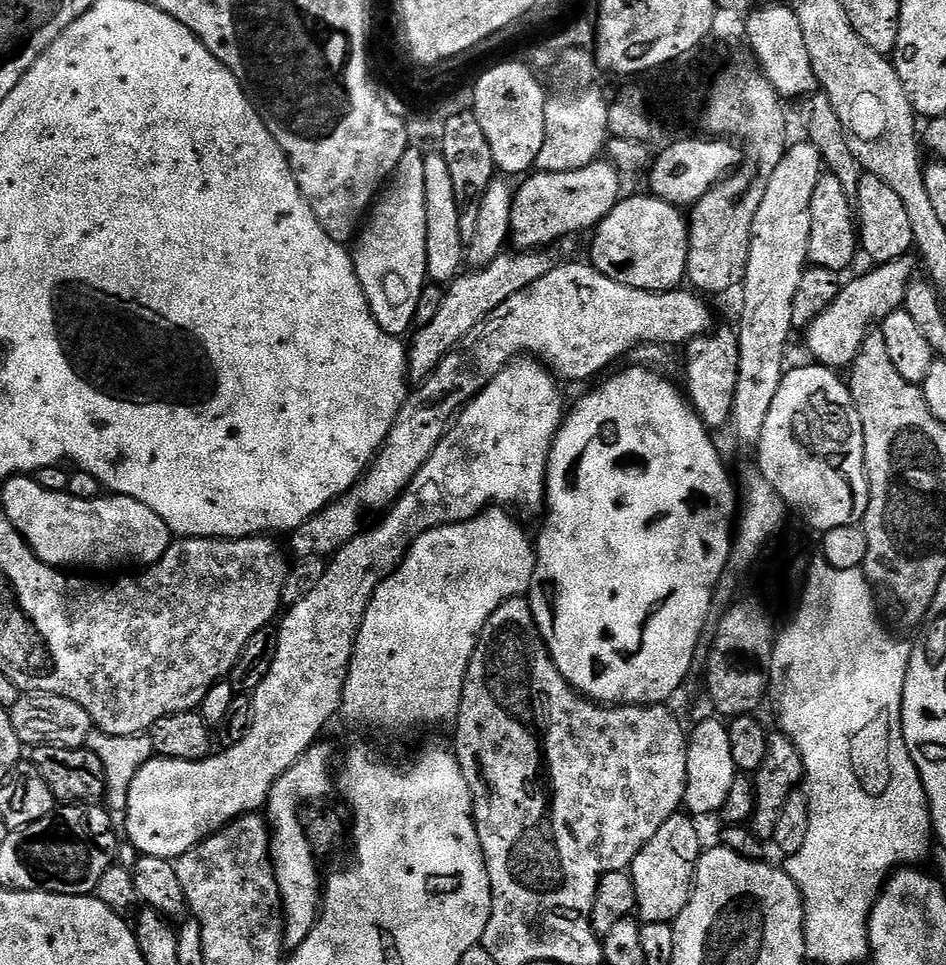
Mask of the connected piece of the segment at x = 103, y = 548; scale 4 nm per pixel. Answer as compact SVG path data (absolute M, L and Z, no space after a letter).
M21 474L3 481L4 504L2 510L10 518L10 522L18 530L18 534L27 544L28 549L46 562L51 568L61 570L80 570L76 568L128 568L124 570L143 570L157 564L166 554L174 537L169 532L166 522L150 510L150 506L142 506L134 498L115 494L101 495L98 500L74 498L67 492L51 492L35 480L31 475Z

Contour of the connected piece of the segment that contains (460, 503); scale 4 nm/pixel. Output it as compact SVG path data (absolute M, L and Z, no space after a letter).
M520 358L515 362L507 365L503 371L498 373L491 383L487 384L481 392L471 401L460 409L455 417L454 426L449 427L444 433L444 437L438 442L438 446L430 454L430 458L422 467L419 474L416 475L415 483L417 485L424 484L421 488L413 487L411 490L405 491L404 495L387 509L385 518L381 524L376 524L372 529L361 531L359 536L354 537L350 542L346 542L346 546L338 549L335 556L327 561L324 573L316 580L316 585L307 593L301 595L300 601L291 605L283 613L282 619L278 624L276 633L276 641L278 642L278 650L274 654L274 662L270 666L270 674L266 674L266 678L262 678L262 686L258 686L255 692L251 693L252 701L252 725L246 734L246 738L242 742L238 742L238 746L223 749L219 754L209 755L207 760L166 760L163 758L153 758L148 760L142 766L142 770L134 778L132 789L128 795L128 808L122 813L124 820L124 828L128 831L126 840L133 844L140 856L153 856L154 858L162 858L163 860L171 860L173 862L179 860L182 854L186 854L194 846L201 844L207 836L212 836L220 828L225 828L232 820L236 820L240 816L256 814L261 811L268 803L268 795L274 786L274 782L278 782L278 778L282 778L282 774L286 774L286 770L290 770L304 757L306 750L310 745L317 743L321 739L320 731L331 722L340 712L340 703L342 702L342 694L344 693L344 683L346 682L346 674L350 666L350 658L352 651L356 645L356 635L362 626L362 622L366 618L366 610L370 606L370 602L374 598L374 594L378 590L378 586L383 580L389 579L393 574L392 571L399 566L404 560L404 555L413 551L417 540L427 537L435 528L444 528L447 524L463 525L464 521L472 520L482 512L487 512L493 506L499 506L504 510L516 510L512 508L521 508L524 512L536 512L545 507L546 504L546 485L548 483L548 466L552 454L552 444L556 441L556 435L560 431L560 425L566 415L566 404L564 408L564 400L560 397L561 385L558 383L557 377L543 363L537 362L532 358Z

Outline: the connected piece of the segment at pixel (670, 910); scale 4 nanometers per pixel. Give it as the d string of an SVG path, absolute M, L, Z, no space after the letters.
M688 814L666 818L658 826L658 834L638 850L632 860L632 881L636 891L636 912L643 923L662 922L672 924L682 914L686 902L692 897L692 885L696 882L696 864L702 855L697 821Z

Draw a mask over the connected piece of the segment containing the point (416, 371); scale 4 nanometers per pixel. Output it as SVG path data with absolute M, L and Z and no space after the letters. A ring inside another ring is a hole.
M505 250L500 253L494 262L490 262L479 270L469 271L452 281L450 287L444 293L444 301L439 307L434 322L421 327L411 337L408 348L408 374L413 381L423 382L429 380L434 370L441 364L450 353L455 352L485 320L491 316L502 302L514 298L526 286L538 282L554 267L554 261L547 255L547 251L520 252ZM518 255L518 256L515 256ZM416 336L416 337L415 337Z

